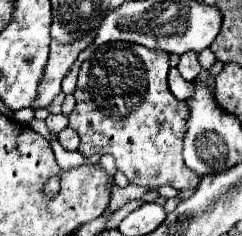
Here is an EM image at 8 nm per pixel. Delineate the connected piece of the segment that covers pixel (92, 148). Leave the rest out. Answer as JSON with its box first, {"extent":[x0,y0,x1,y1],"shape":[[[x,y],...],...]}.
{"extent":[68,42,200,190],"shape":[[[112,42],[96,48],[80,68],[78,84],[74,90],[76,108],[68,116],[68,126],[80,134],[80,154],[112,154],[116,160],[116,168],[126,174],[130,184],[138,184],[144,188],[160,188],[164,184],[170,184],[176,190],[194,190],[200,184],[200,176],[192,172],[182,160],[182,142],[186,134],[186,122],[190,118],[190,106],[176,100],[170,92],[166,80],[168,70],[168,52],[148,50],[140,44],[128,42]]]}

